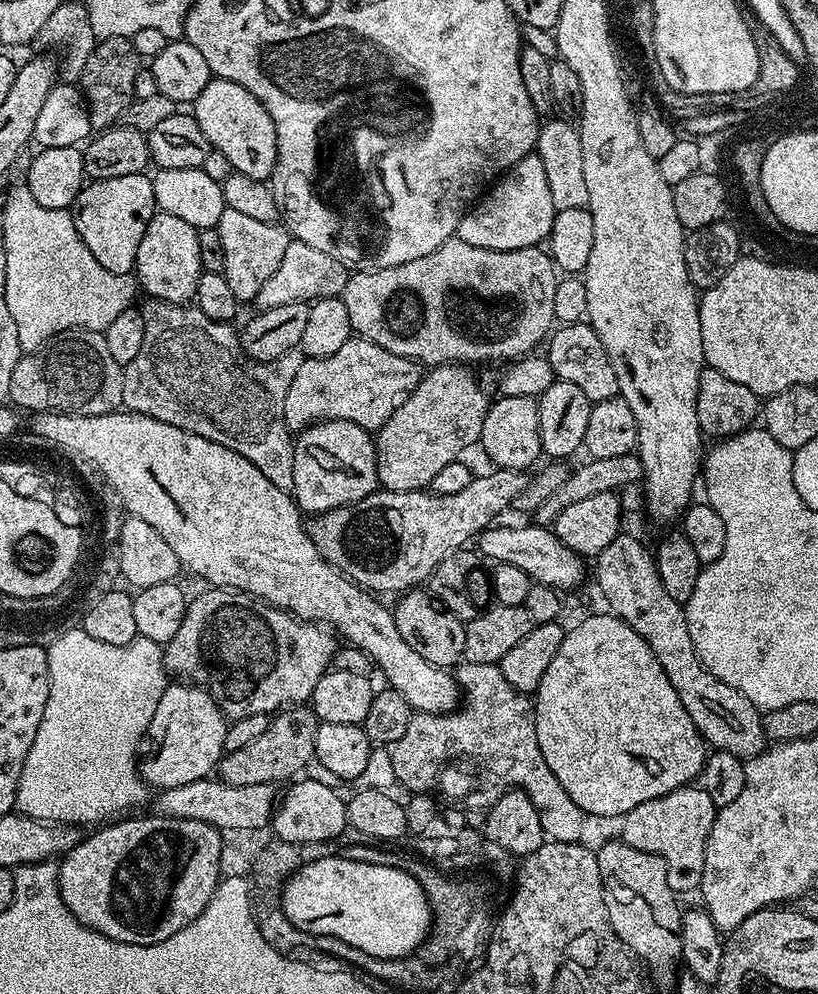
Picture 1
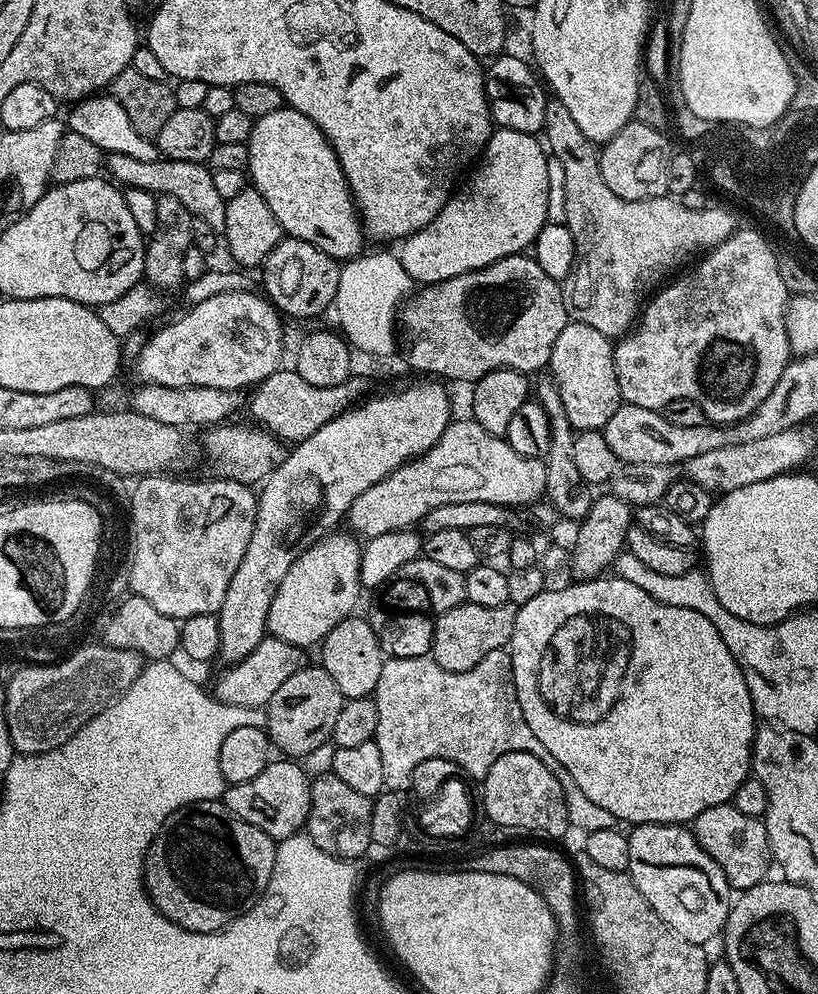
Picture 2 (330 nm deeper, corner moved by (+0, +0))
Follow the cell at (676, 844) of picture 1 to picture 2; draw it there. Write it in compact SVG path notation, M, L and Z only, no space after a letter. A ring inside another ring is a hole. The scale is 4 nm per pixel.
M731 802L702 810L702 814L691 821L690 831L696 837L698 846L702 846L702 850L706 850L706 854L710 854L718 866L722 866L722 874L726 874L733 890L753 888L756 884L764 883L769 875L768 867L773 867L772 851L763 819L742 814L742 810L738 810Z

